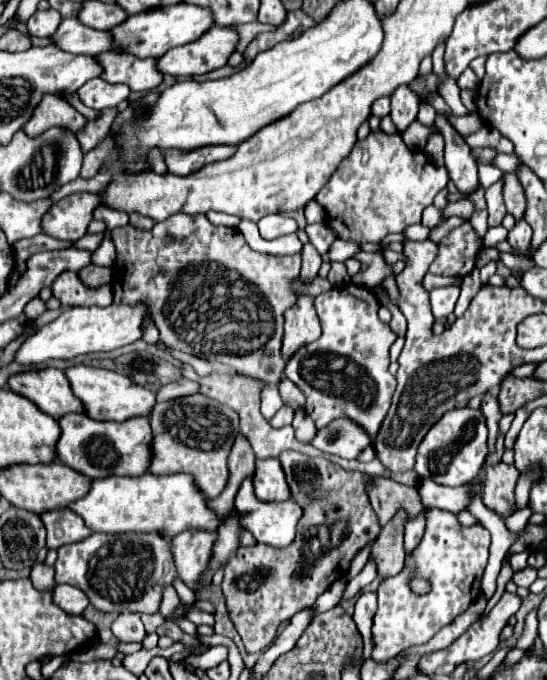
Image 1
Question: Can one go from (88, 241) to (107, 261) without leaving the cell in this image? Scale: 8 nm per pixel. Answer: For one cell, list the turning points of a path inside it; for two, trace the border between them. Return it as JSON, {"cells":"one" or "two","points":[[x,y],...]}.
{"cells":"two","points":[[92,252],[94,252],[102,244],[102,240],[103,238],[105,238],[106,232]]}

